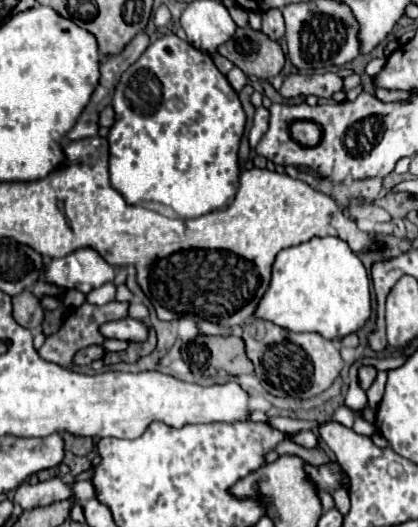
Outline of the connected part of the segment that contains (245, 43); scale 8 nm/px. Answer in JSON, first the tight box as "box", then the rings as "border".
{"box":[218,27,286,79],"border":[[[250,27],[238,29],[228,43],[218,47],[218,53],[230,59],[246,75],[256,75],[258,79],[276,77],[286,63],[280,43]]]}

